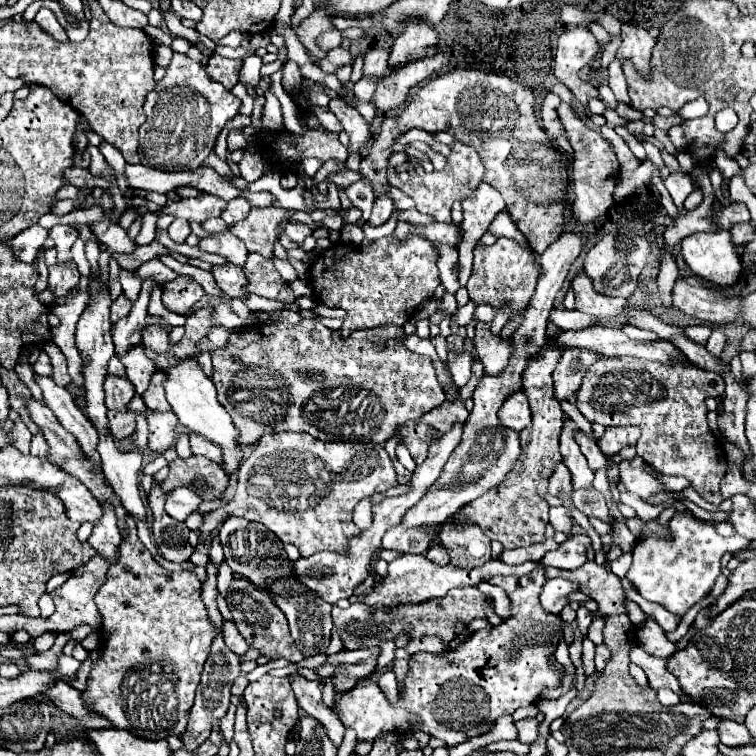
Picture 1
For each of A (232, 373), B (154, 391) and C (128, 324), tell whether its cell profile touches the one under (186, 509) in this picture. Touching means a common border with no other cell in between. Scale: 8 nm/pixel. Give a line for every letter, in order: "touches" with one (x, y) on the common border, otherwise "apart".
A: apart
B: apart
C: apart

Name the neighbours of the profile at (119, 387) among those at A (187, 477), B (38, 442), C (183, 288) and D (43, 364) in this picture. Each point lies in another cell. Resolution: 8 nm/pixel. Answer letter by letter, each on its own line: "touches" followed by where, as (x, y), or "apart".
A: apart
B: apart
C: apart
D: apart

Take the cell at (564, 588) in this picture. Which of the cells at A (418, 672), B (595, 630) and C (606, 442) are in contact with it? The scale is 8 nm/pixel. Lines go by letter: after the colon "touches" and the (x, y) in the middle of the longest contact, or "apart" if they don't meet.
A: touches (542, 605)
B: apart
C: apart

